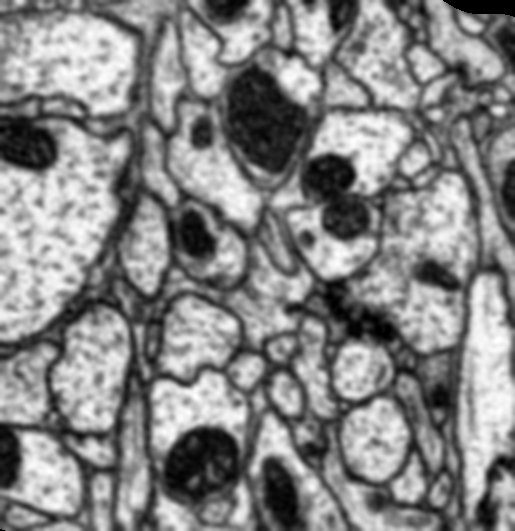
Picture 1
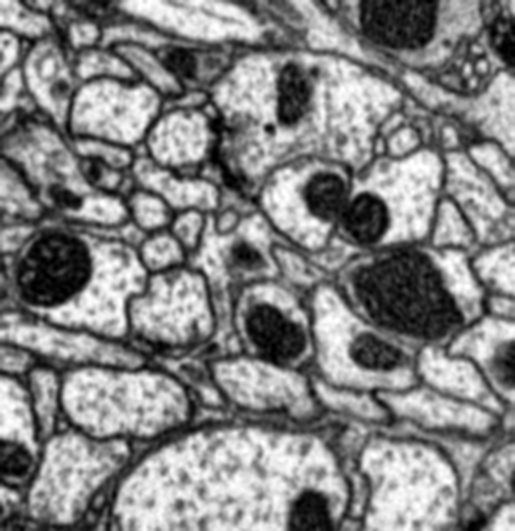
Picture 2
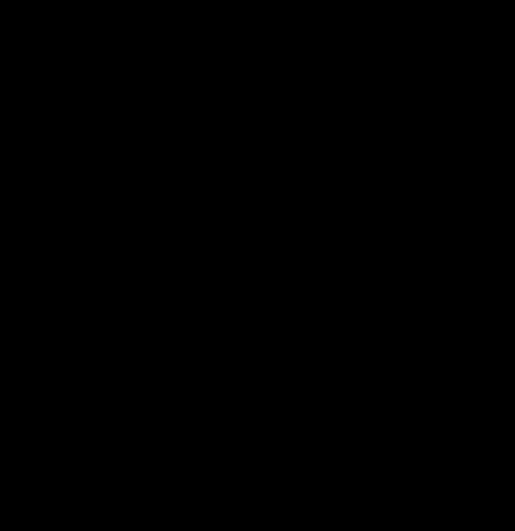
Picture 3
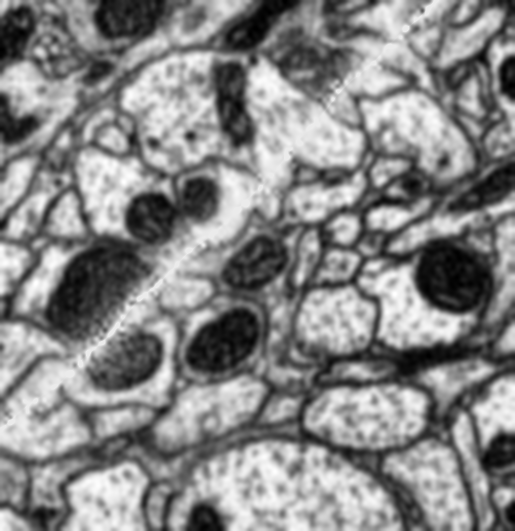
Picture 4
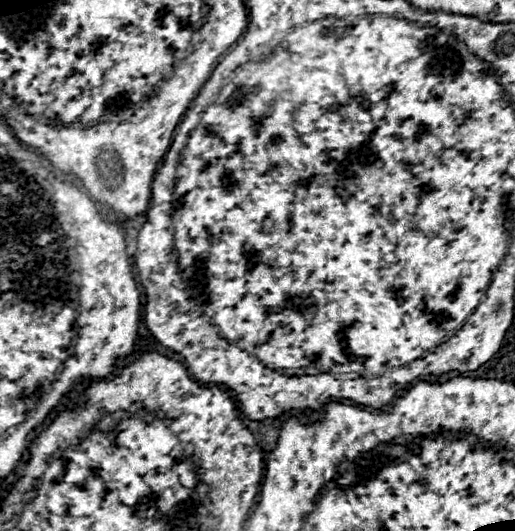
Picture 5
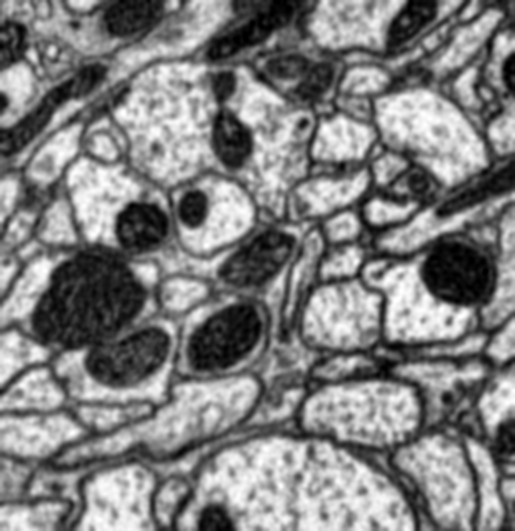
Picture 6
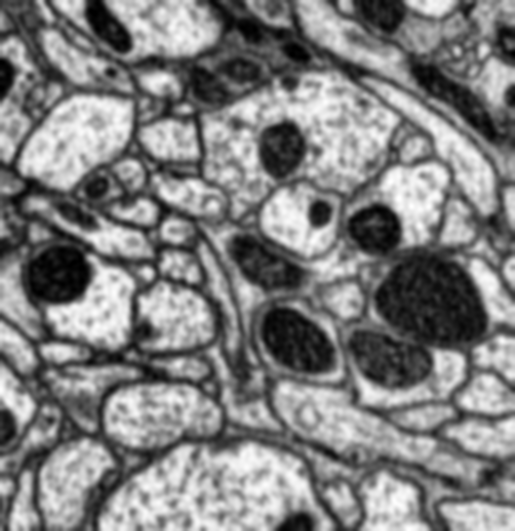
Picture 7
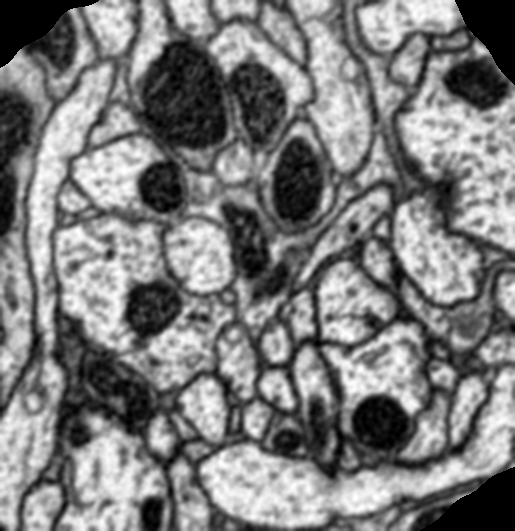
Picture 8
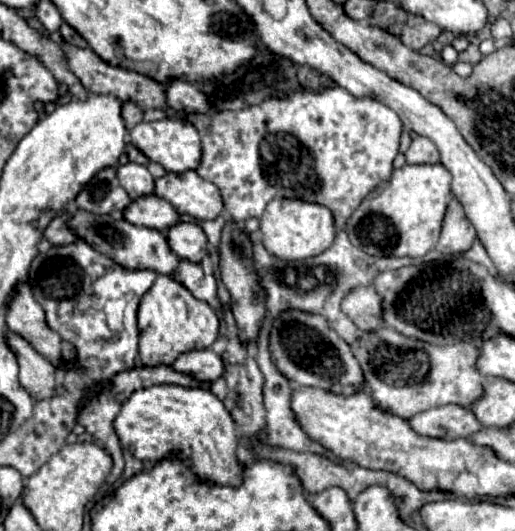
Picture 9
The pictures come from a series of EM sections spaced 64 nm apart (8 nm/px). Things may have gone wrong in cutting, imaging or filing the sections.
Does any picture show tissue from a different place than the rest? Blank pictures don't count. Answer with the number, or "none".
5

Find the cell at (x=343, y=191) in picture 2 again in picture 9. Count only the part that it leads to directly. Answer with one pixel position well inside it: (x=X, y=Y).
(x=293, y=230)

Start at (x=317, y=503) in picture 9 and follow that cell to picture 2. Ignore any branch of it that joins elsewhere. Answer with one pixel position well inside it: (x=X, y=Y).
(x=360, y=485)

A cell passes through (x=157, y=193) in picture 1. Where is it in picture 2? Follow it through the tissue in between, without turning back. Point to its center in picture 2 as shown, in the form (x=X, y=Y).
(x=361, y=404)

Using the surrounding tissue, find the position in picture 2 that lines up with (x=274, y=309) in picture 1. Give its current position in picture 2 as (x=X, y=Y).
(x=220, y=238)

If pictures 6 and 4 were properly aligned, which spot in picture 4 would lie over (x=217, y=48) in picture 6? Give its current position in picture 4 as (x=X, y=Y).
(x=224, y=41)

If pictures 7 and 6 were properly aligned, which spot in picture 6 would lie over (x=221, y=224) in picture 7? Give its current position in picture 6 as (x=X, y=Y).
(x=293, y=224)

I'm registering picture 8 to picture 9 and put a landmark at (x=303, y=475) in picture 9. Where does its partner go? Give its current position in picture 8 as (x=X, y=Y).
(x=404, y=109)

